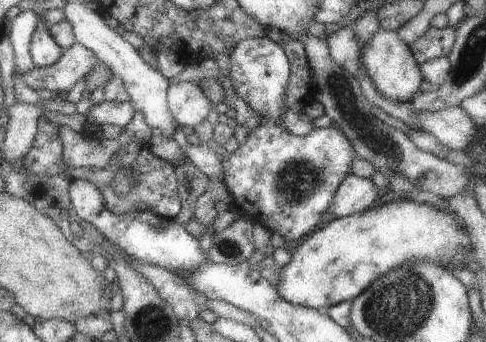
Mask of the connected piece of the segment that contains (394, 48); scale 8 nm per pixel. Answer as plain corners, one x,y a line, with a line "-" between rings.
381,26
379,33
367,41
367,45
363,49
363,62
367,75
373,79
375,87
389,99
413,103
415,95
426,87
421,64
415,59
411,45
407,41
403,41
403,37
397,35
395,30
385,29

